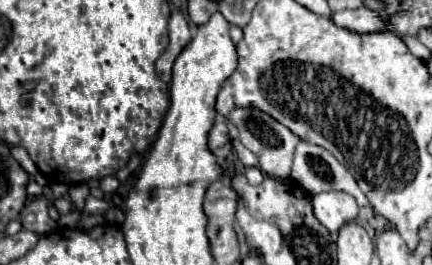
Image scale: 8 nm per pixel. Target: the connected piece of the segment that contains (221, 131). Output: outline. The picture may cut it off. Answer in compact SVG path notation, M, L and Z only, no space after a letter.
M217 119L211 133L209 133L209 147L211 149L217 149L217 147L223 147L225 143L229 143L231 137L229 137L229 129L225 125L225 119Z

